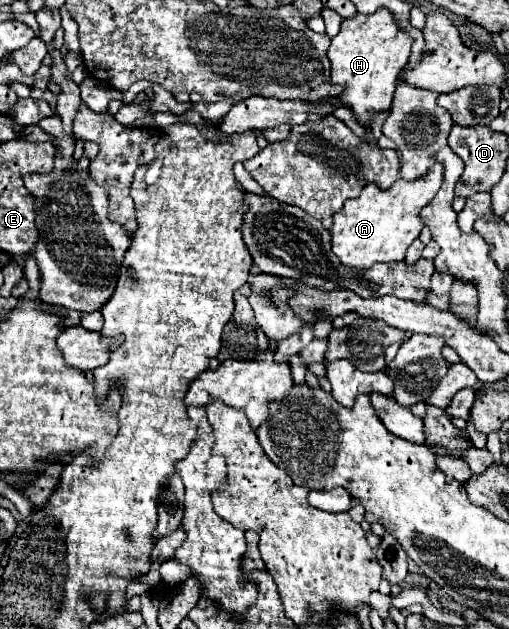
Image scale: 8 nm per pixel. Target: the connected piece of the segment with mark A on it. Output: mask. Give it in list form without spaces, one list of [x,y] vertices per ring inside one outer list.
[[[434,164],[430,168],[430,172],[426,172],[420,180],[396,180],[390,188],[382,190],[376,182],[364,186],[364,190],[360,192],[358,198],[354,200],[346,200],[342,210],[334,216],[334,226],[332,226],[332,252],[340,258],[342,264],[366,270],[376,262],[396,262],[396,260],[404,260],[404,254],[408,250],[408,246],[418,238],[420,230],[424,228],[424,222],[420,220],[420,210],[434,198],[434,194],[438,192],[440,184],[444,178],[444,166],[442,164]]]

